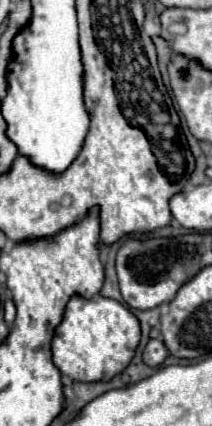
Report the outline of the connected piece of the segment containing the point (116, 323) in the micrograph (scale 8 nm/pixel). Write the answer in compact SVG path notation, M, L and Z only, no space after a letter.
M77 295L67 303L63 323L55 329L51 355L57 369L71 381L107 383L127 369L127 365L135 357L139 339L141 339L139 319L125 305L121 305L115 299L105 299L101 295L93 299Z

